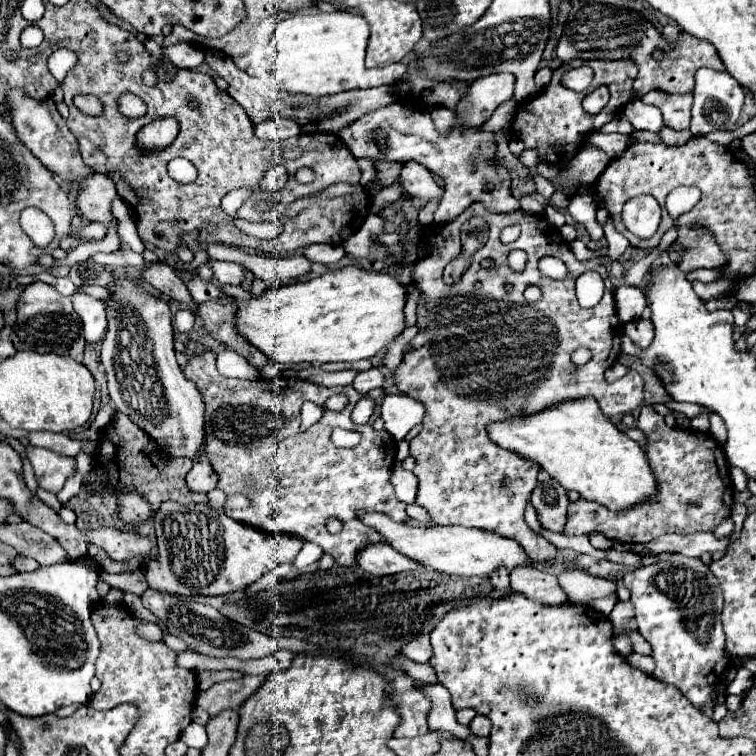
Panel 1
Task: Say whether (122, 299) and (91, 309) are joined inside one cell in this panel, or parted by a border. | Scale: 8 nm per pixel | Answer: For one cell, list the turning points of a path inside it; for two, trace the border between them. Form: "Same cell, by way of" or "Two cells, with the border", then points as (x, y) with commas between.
Two cells, with the border (105, 302), (108, 320), (107, 329)

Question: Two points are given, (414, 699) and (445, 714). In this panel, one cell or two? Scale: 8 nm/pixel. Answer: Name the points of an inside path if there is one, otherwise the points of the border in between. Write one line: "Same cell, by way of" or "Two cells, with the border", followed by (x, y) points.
Two cells, with the border (417, 682), (417, 686), (423, 689), (427, 698), (431, 701), (431, 709), (428, 713), (430, 731)

